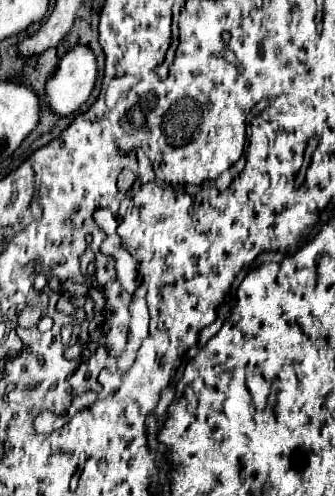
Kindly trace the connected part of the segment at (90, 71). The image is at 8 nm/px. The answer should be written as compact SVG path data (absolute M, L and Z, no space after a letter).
M85 45L71 47L45 83L45 97L53 113L71 115L91 95L97 81L97 59Z

